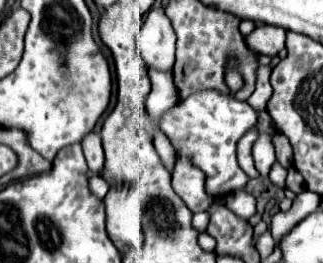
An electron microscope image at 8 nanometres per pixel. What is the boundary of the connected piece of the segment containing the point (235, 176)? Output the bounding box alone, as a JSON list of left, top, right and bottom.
[159,90,257,198]

